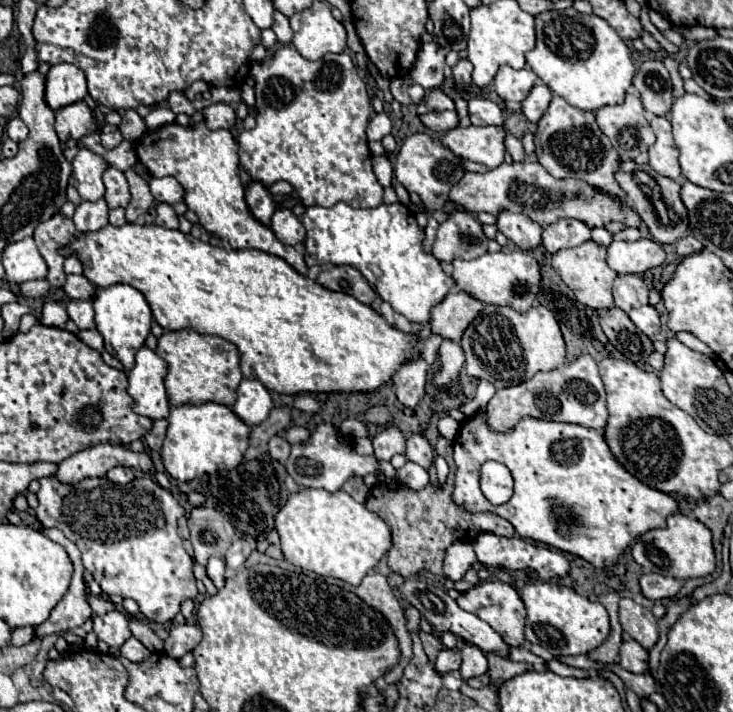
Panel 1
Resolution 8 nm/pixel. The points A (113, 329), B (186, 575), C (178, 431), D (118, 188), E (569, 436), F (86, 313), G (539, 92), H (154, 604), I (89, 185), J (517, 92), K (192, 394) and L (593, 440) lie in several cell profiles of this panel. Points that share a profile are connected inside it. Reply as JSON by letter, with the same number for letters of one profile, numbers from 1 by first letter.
{"A":1,"B":2,"C":3,"D":4,"E":5,"F":6,"G":7,"H":2,"I":8,"J":9,"K":10,"L":5}

